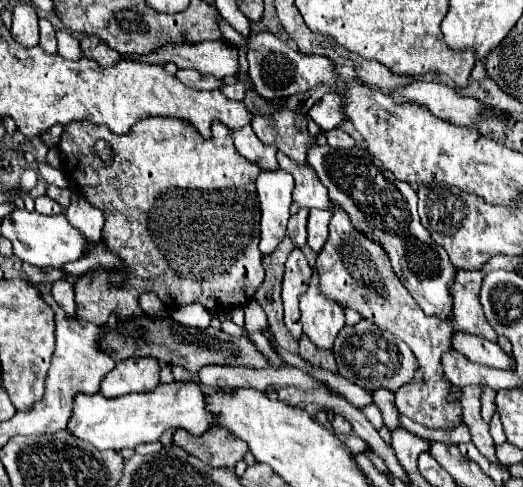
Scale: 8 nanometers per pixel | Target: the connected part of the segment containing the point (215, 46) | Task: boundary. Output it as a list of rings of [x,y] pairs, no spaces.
[[[204,41],[198,45],[184,47],[164,47],[164,51],[154,51],[152,55],[138,57],[144,63],[168,63],[174,61],[180,69],[196,69],[204,75],[224,79],[226,75],[236,75],[240,71],[236,47],[226,41]]]

